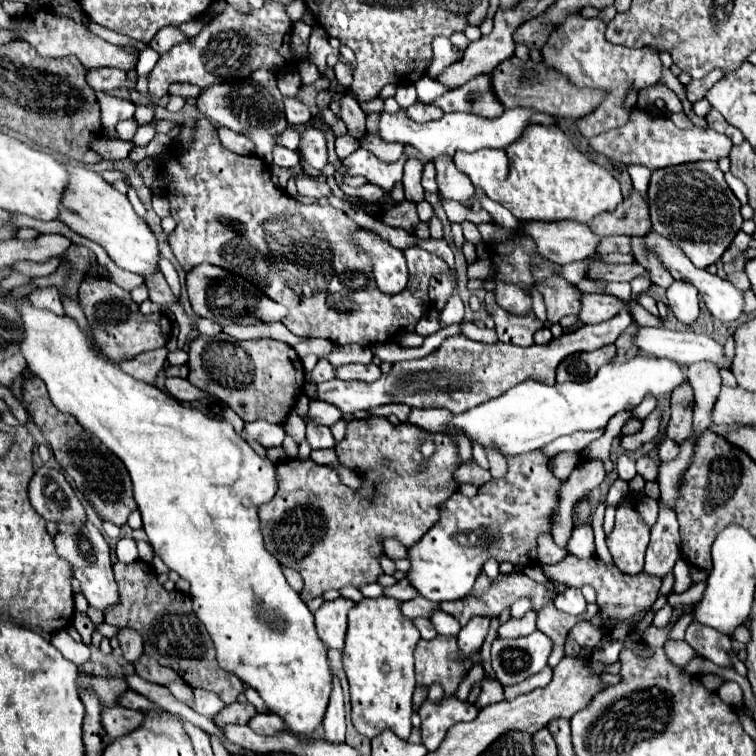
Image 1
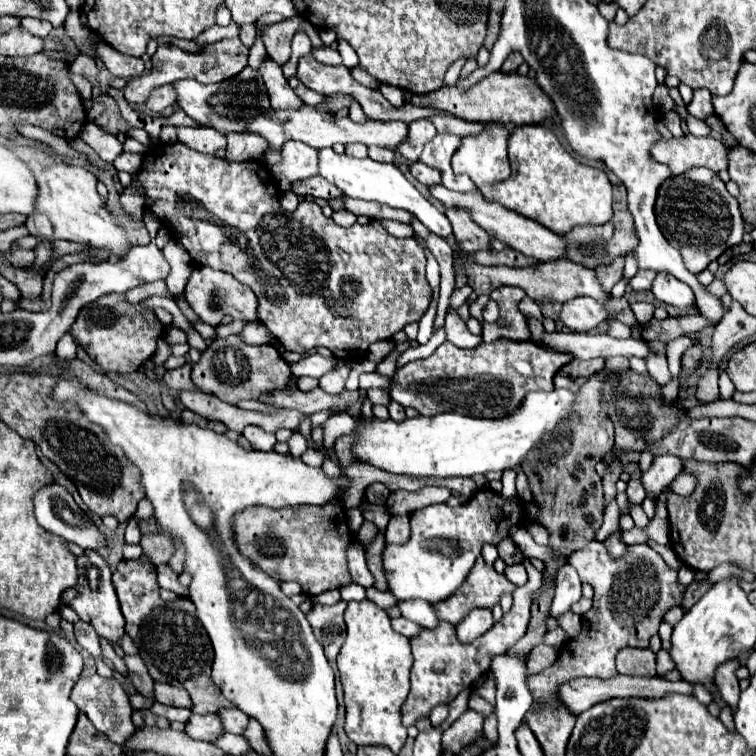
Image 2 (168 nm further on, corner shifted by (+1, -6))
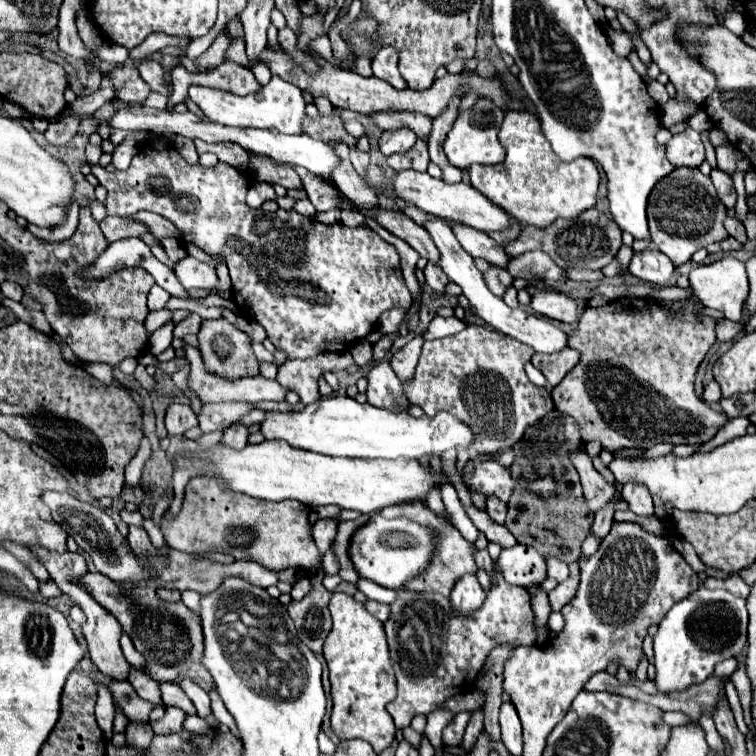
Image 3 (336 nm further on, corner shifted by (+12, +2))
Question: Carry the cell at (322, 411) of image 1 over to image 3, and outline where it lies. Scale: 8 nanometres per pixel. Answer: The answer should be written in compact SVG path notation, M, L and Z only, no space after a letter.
M224 402L224 404L206 404L198 416L202 432L226 430L232 422L236 422L242 414L250 412L252 406L244 402Z

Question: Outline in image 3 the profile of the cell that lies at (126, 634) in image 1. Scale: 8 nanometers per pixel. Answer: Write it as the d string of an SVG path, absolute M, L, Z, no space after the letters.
M132 668L130 670L130 676L128 676L128 682L134 686L134 690L138 692L140 698L144 698L144 700L148 700L152 704L162 704L158 682L152 680L148 674L144 674L142 670Z

